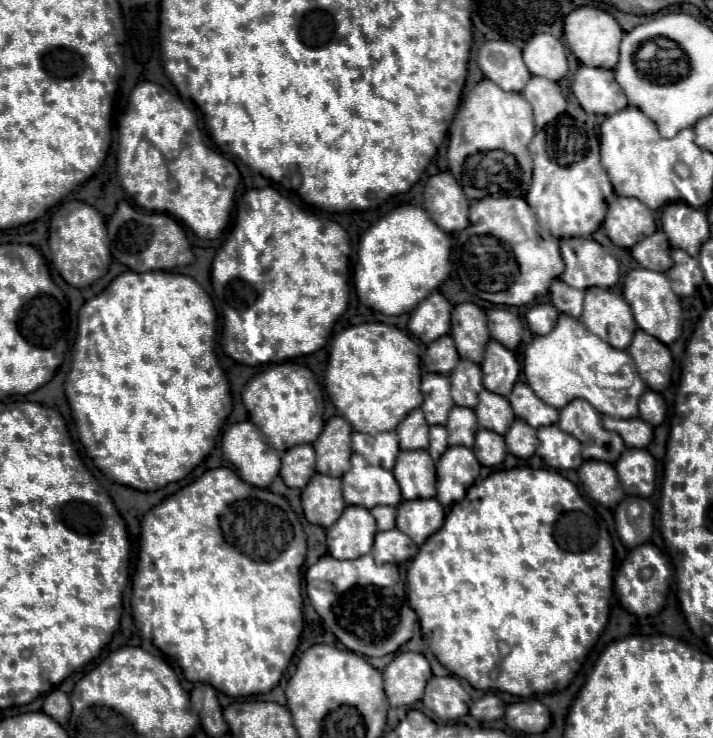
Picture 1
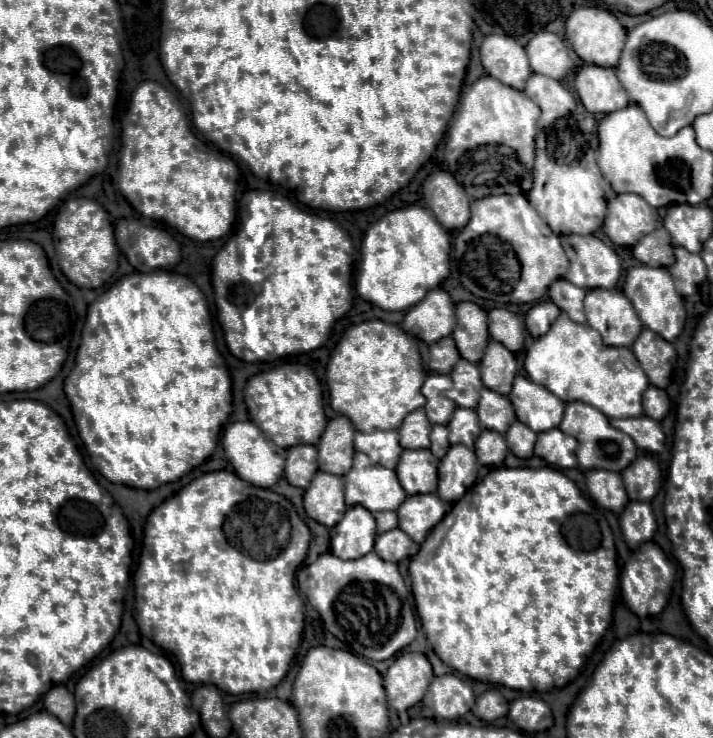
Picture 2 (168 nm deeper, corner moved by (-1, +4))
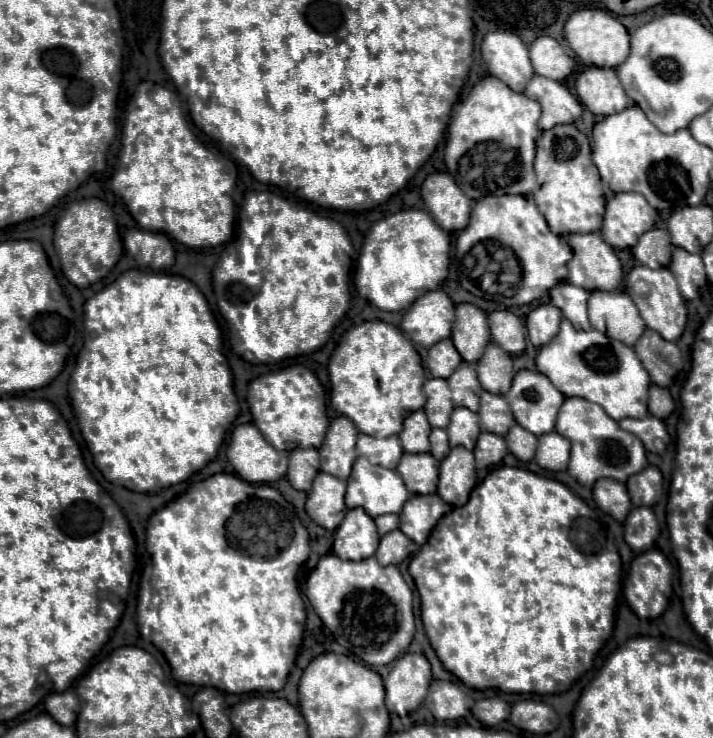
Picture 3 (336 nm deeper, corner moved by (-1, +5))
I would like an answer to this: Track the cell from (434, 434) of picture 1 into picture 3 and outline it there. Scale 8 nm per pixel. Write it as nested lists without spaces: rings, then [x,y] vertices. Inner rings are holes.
[[[434,428],[432,434],[430,434],[430,442],[432,442],[432,452],[430,452],[430,454],[434,454],[434,458],[442,460],[442,458],[450,452],[446,430],[442,430],[442,428]]]

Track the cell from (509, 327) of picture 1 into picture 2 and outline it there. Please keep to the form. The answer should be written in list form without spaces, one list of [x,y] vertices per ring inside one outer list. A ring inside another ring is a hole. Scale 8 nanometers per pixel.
[[[496,307],[488,311],[488,327],[490,327],[490,337],[498,339],[506,349],[514,353],[522,349],[524,325],[516,313]]]

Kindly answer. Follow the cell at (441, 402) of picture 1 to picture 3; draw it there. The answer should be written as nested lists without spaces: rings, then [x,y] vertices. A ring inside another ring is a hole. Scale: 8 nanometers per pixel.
[[[432,378],[424,384],[426,394],[426,406],[424,412],[428,416],[428,422],[432,428],[446,428],[450,422],[450,414],[454,410],[452,404],[452,392],[448,388],[448,382],[444,378]]]

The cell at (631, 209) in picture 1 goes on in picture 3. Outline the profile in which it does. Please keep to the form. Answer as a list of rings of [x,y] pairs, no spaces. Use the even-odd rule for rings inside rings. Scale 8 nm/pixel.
[[[638,192],[614,194],[606,204],[602,238],[614,248],[632,248],[638,238],[652,230],[656,222],[656,210]]]

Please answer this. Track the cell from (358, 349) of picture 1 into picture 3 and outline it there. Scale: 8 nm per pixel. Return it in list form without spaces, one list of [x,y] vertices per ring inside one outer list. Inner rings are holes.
[[[374,320],[348,330],[328,362],[332,406],[348,416],[362,434],[386,438],[402,432],[406,414],[426,404],[422,384],[426,380],[420,356],[400,328]]]

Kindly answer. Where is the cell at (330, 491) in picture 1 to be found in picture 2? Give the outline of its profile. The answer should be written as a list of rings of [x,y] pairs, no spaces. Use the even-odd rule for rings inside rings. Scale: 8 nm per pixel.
[[[318,471],[304,493],[304,509],[310,519],[332,527],[346,511],[344,479],[332,473]]]

